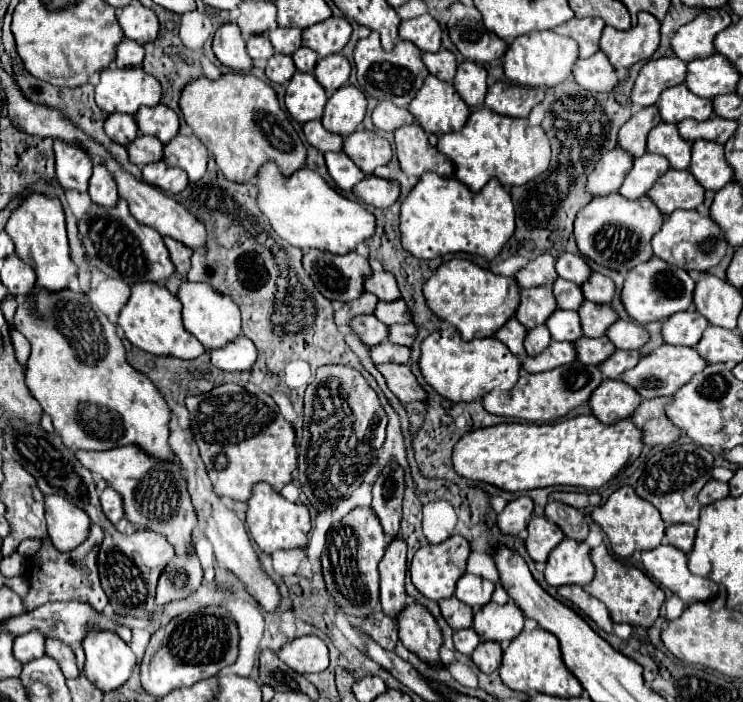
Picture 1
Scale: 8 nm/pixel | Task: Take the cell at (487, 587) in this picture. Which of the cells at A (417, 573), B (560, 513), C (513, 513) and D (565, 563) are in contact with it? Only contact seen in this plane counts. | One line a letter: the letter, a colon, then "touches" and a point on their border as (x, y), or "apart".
A: touches (457, 581)
B: apart
C: apart
D: apart

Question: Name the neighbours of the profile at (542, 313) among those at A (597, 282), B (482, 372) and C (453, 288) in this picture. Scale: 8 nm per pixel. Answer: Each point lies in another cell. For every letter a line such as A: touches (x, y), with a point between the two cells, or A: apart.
A: apart
B: apart
C: touches (519, 303)

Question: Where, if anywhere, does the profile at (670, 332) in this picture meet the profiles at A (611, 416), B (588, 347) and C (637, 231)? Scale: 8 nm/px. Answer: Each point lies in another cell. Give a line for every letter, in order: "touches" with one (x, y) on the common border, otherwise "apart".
A: apart
B: apart
C: apart

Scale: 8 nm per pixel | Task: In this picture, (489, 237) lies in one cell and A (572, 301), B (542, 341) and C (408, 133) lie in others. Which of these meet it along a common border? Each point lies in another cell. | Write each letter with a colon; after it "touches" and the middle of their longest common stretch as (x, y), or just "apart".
A: apart
B: apart
C: touches (435, 174)

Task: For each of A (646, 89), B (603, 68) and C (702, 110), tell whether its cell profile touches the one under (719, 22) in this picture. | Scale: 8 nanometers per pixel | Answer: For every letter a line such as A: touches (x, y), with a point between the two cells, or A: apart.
A: touches (680, 58)
B: apart
C: apart

